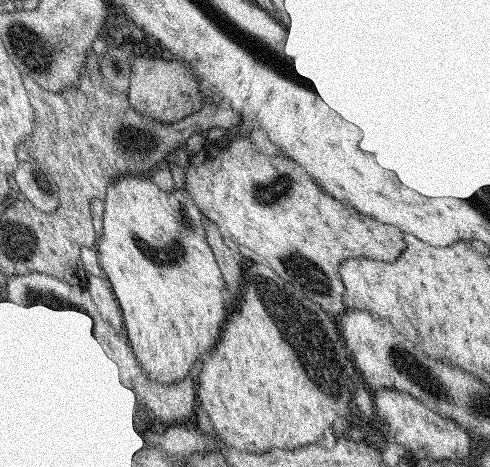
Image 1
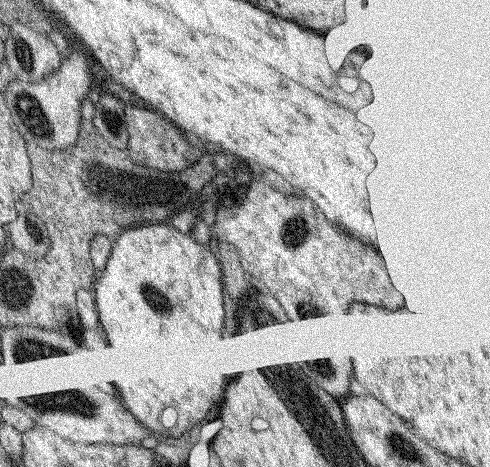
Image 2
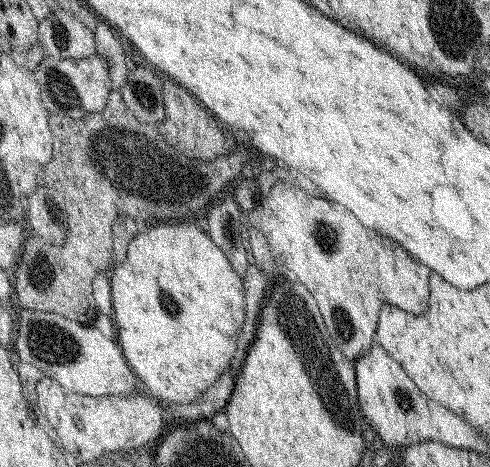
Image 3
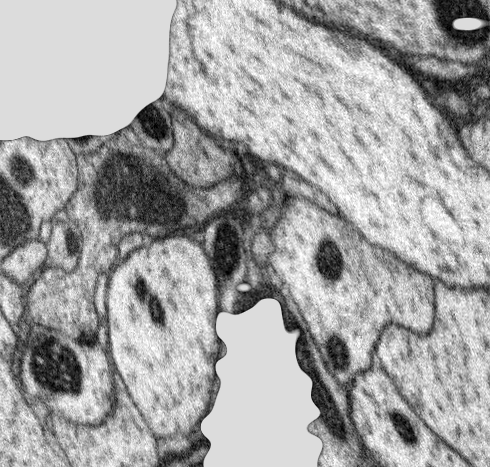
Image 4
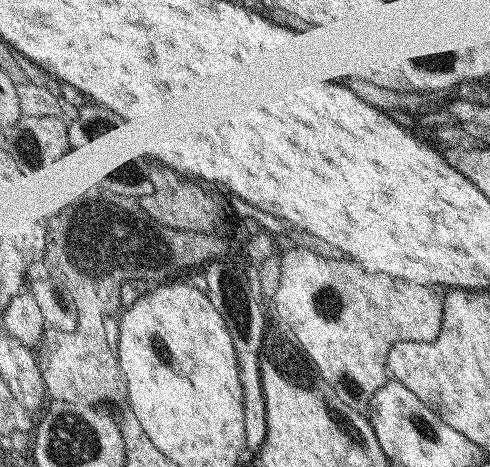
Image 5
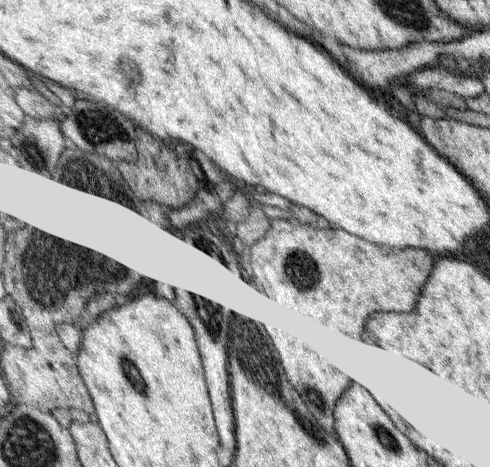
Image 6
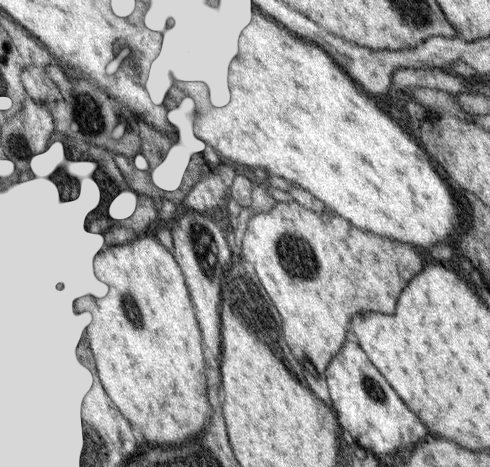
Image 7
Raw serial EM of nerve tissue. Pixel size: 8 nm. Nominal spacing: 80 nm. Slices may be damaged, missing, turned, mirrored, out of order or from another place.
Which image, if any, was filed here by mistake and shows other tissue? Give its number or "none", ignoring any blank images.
none

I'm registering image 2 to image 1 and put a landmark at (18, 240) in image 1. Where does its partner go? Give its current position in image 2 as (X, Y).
(7, 285)

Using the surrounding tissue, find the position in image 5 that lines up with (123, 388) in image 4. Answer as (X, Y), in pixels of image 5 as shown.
(144, 434)

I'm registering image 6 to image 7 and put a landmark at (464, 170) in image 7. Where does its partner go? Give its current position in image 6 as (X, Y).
(470, 170)

